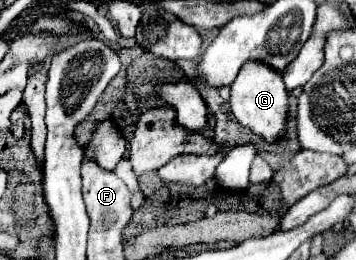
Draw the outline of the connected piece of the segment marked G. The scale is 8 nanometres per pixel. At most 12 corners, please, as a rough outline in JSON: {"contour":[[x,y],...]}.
{"contour":[[263,61],[231,83],[235,119],[275,143],[287,89]]}

